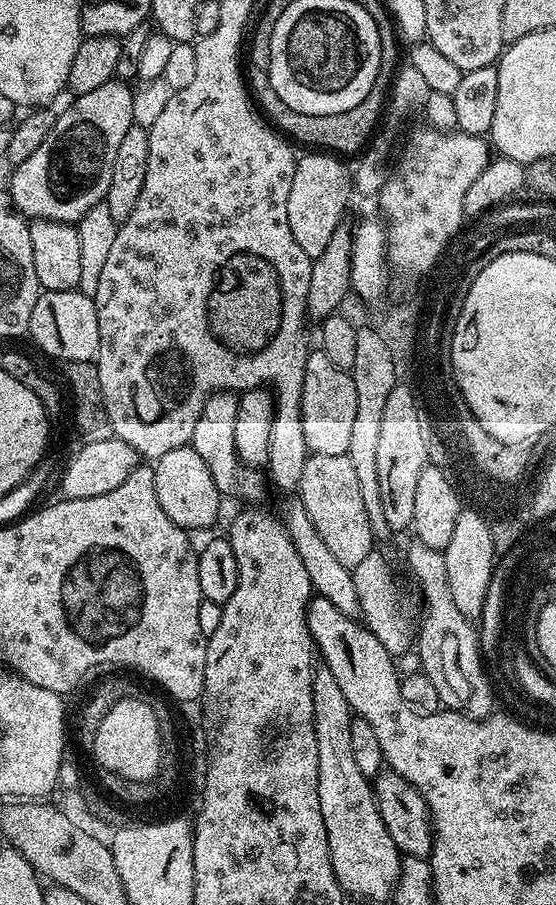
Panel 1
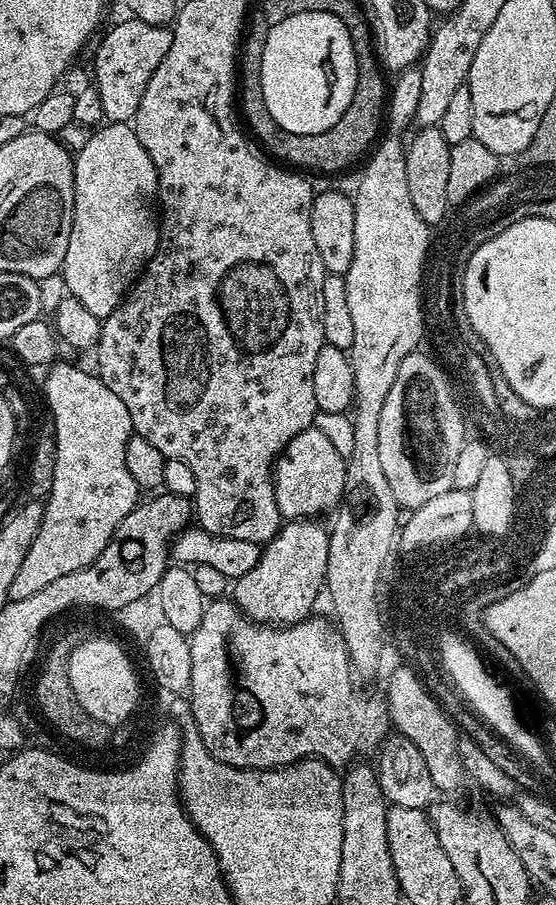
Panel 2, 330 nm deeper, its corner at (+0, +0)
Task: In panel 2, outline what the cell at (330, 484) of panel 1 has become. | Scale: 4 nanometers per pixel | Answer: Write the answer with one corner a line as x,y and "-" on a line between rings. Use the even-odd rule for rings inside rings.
302,430
280,453
274,465
276,501
285,521
320,518
323,512
335,513
344,499
346,457
334,448
322,430

